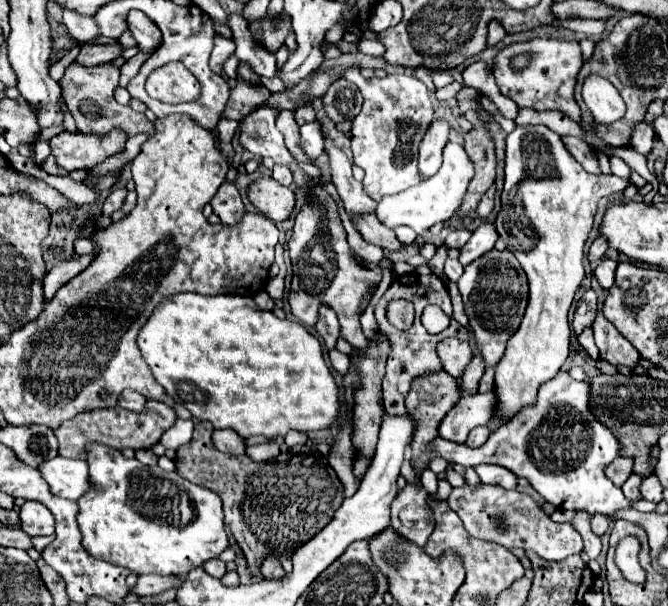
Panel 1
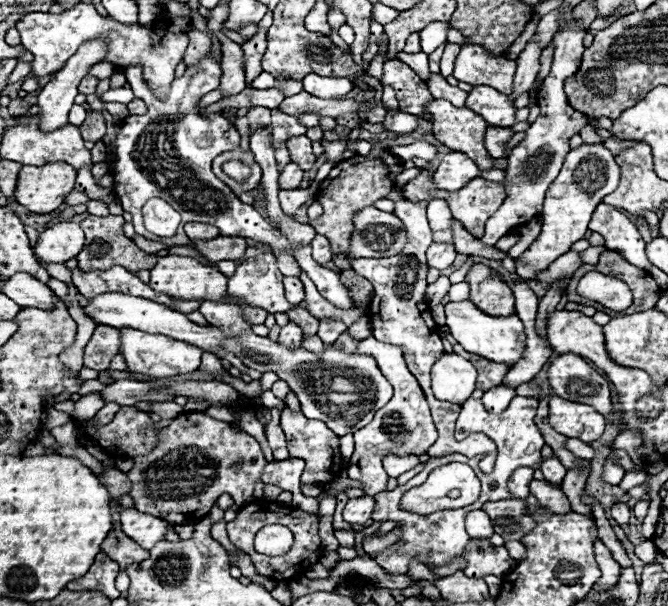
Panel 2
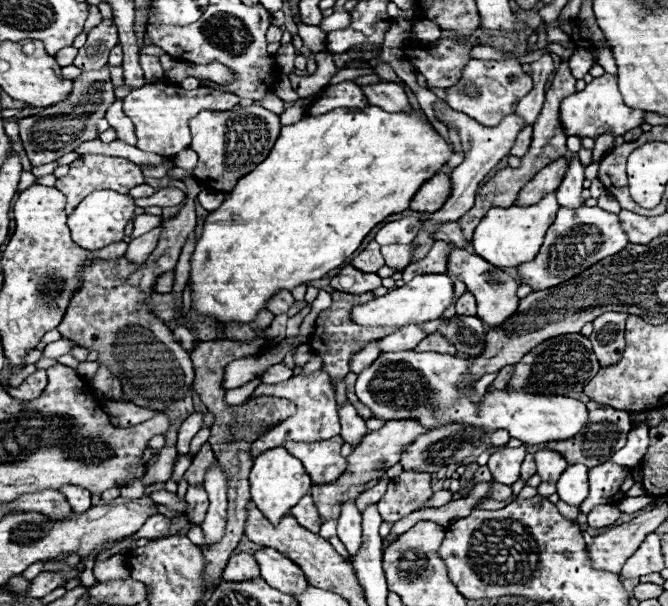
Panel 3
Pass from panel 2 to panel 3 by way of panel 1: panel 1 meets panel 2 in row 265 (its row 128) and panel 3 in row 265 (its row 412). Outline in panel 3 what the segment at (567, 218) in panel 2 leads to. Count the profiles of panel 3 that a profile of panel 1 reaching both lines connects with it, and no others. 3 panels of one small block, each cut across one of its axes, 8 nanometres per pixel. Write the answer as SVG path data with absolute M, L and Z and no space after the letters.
M554 194L544 196L538 204L532 206L510 206L510 208L490 208L490 212L480 220L478 228L474 230L472 246L478 256L488 260L498 268L516 268L518 264L534 260L538 248L542 246L544 234L554 222L558 212L558 202Z

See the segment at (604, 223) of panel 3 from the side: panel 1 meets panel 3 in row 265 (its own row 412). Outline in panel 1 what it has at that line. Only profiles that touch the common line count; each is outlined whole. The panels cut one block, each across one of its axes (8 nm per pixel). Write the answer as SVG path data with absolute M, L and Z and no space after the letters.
M560 370L554 380L546 382L538 390L538 400L532 408L522 410L518 418L500 426L490 434L484 446L468 448L466 444L454 444L440 436L430 442L430 454L414 466L428 466L432 460L442 458L448 466L478 466L478 464L500 464L512 470L518 478L530 480L534 490L560 510L586 510L590 514L614 514L620 508L628 508L622 488L618 488L608 476L606 466L620 456L622 444L602 426L590 410L590 384L578 382L568 370Z

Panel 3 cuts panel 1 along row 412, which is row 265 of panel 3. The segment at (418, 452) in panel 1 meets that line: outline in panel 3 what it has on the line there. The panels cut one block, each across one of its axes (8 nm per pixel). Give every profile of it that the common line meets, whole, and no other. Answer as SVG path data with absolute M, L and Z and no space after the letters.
M434 242L432 250L426 254L424 260L420 262L412 262L408 264L402 274L404 274L404 282L410 282L414 276L418 274L444 274L446 272L446 262L448 262L448 250L452 248L452 244L448 242Z

